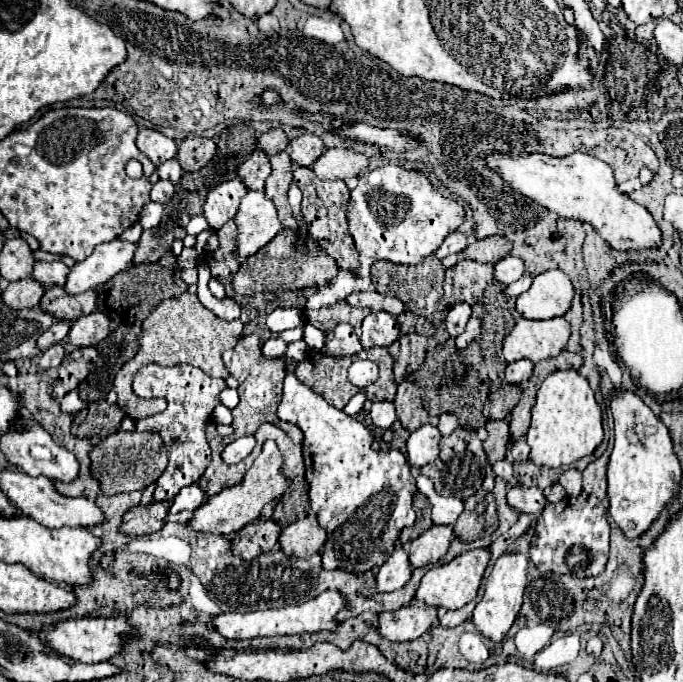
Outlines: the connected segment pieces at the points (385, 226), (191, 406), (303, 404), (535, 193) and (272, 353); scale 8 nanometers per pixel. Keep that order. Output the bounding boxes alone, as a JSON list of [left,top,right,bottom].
[[305,164,465,310],[133,364,227,502],[277,370,417,574],[483,152,661,250],[261,337,287,358]]

